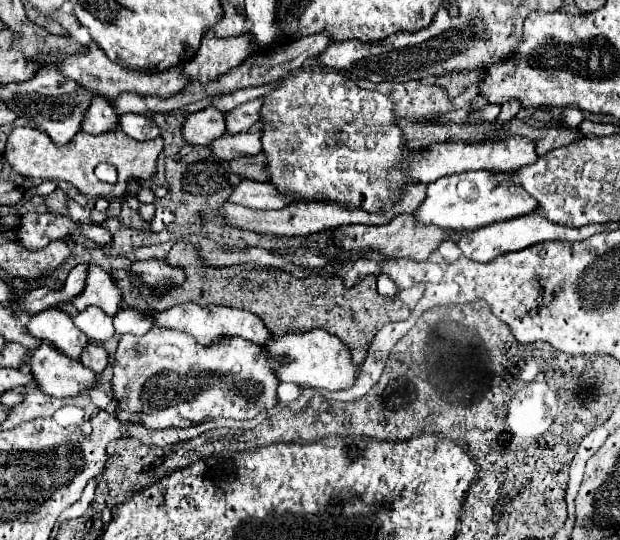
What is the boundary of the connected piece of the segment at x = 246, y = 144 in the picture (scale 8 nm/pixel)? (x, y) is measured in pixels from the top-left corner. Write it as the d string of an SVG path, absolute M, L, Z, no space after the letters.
M241 132L235 136L223 134L209 144L211 154L221 160L233 160L241 156L255 156L261 152L261 132Z

